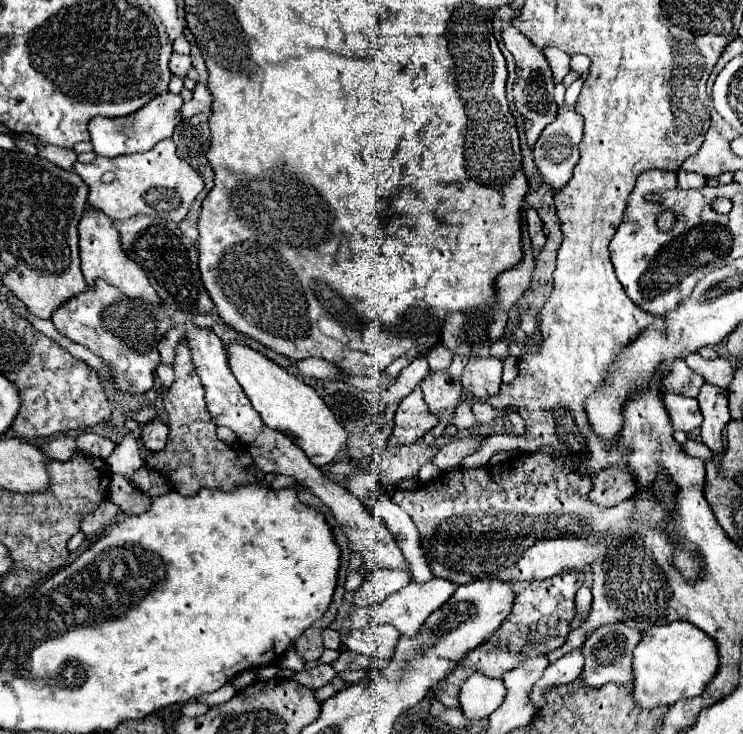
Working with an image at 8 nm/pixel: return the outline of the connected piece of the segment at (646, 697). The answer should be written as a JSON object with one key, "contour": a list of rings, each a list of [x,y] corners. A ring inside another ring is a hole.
{"contour":[[[671,622],[655,626],[643,634],[643,640],[633,652],[633,700],[641,708],[671,706],[681,698],[699,696],[705,684],[717,672],[715,642],[691,622]]]}

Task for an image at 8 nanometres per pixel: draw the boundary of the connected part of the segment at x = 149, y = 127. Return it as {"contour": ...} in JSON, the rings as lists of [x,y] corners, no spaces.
{"contour":[[[165,92],[157,96],[153,102],[145,104],[145,108],[141,108],[139,112],[133,112],[133,116],[123,116],[123,118],[95,116],[93,120],[89,120],[89,134],[95,154],[105,158],[115,158],[123,154],[145,152],[153,148],[159,140],[171,138],[173,128],[181,122],[181,106],[183,106],[183,98],[179,94]]]}

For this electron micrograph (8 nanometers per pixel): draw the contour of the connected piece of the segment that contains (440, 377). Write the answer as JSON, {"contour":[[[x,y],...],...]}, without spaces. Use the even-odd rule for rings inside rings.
{"contour":[[[453,356],[453,364],[445,372],[431,372],[427,378],[423,378],[423,398],[429,406],[429,412],[439,418],[439,422],[449,424],[455,416],[455,408],[461,394],[461,372],[465,368],[467,360],[463,356]]]}

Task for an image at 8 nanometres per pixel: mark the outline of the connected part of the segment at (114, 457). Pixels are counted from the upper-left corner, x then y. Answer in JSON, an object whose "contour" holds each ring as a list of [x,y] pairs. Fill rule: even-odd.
{"contour":[[[133,432],[123,436],[121,444],[107,458],[107,464],[109,464],[111,472],[123,474],[123,476],[129,476],[131,472],[135,472],[137,468],[143,466],[143,460],[139,456],[139,444],[137,444],[137,438],[133,436]]]}

